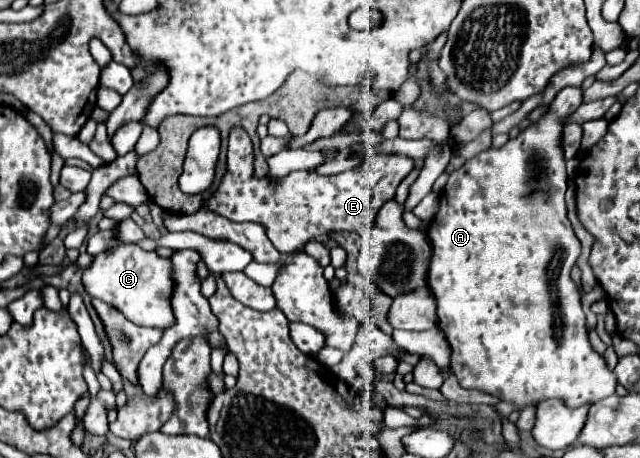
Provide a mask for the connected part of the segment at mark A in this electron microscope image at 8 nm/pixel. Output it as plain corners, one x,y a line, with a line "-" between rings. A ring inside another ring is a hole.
567,86
555,96
555,100
549,106
549,112
539,122
525,128
515,140
509,140
499,150
489,148
489,150
477,154
475,158
467,160
459,170
455,170
449,176
447,186
439,200
441,202
439,212
427,230
427,236
431,238
431,246
433,246
433,256
431,256
431,264
429,264
429,288
433,290
433,294
437,298
439,328
445,332
445,338
451,346
451,364
449,364
451,372
457,376
457,380
463,388
475,388
475,390
489,392
493,396
499,396
505,402
515,402
519,408
525,408
527,404
535,404
535,402
541,402
547,398
565,400
565,404
575,408
575,406
581,406
587,402
599,402
599,400
615,394
615,386
617,386
617,378
605,366
603,356
593,352
593,348
589,344
587,328
585,328
585,314
581,310
581,296
569,276
569,272
581,252
581,244
579,244
577,236
573,234
571,222
567,220
567,208
565,208
565,198
563,198
565,190
567,190
567,174
565,174
565,160
563,160
563,152
561,152
561,128
563,128
561,118
573,114
575,108
579,108
581,104
583,104
583,88
-
553,258
559,260
559,276
555,280
551,280
547,276
547,268
553,262
-
555,316
561,316
561,330
557,330

